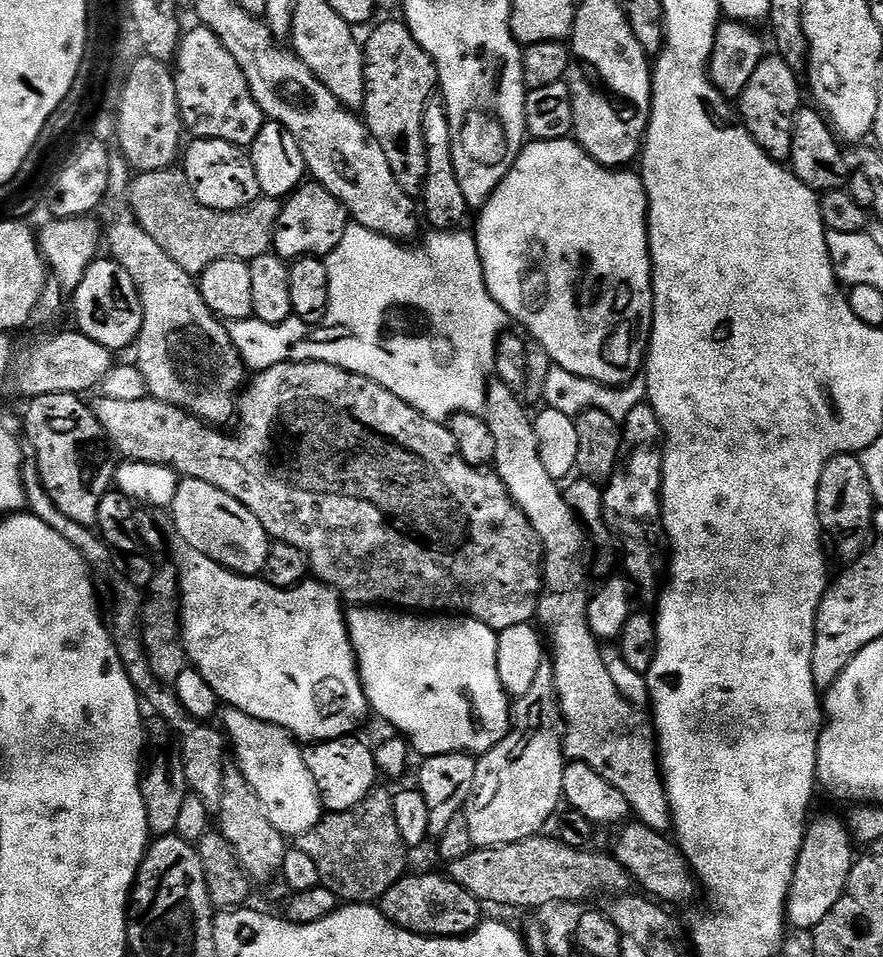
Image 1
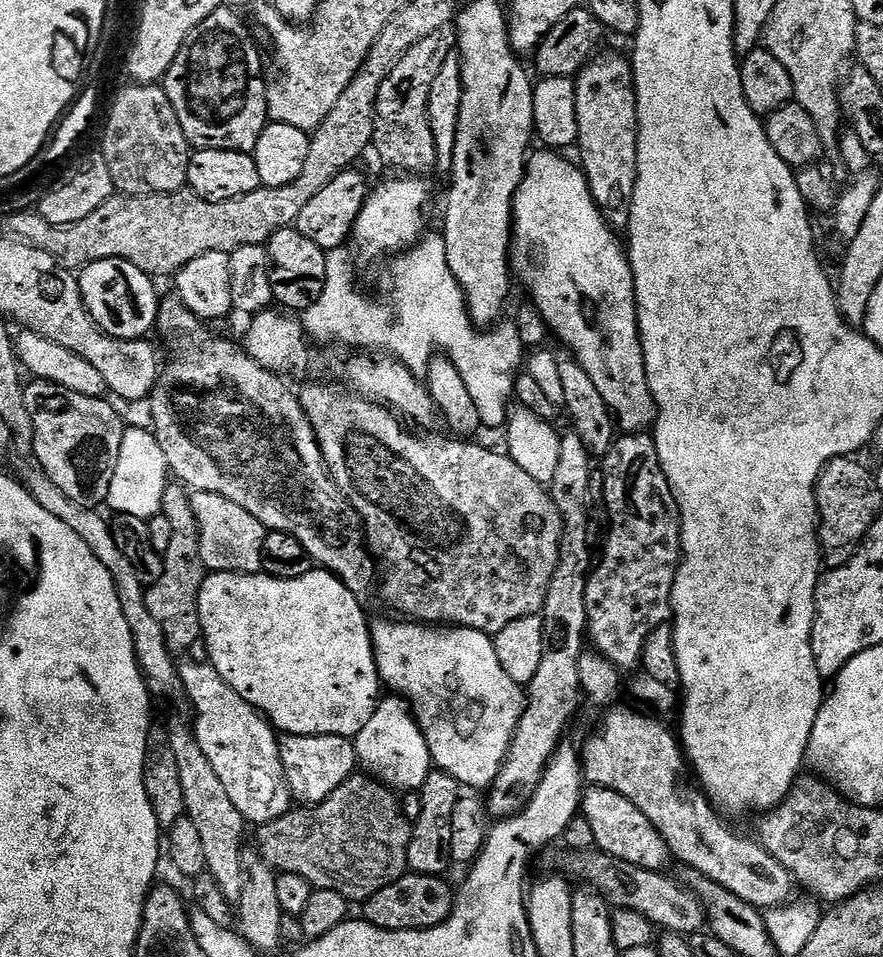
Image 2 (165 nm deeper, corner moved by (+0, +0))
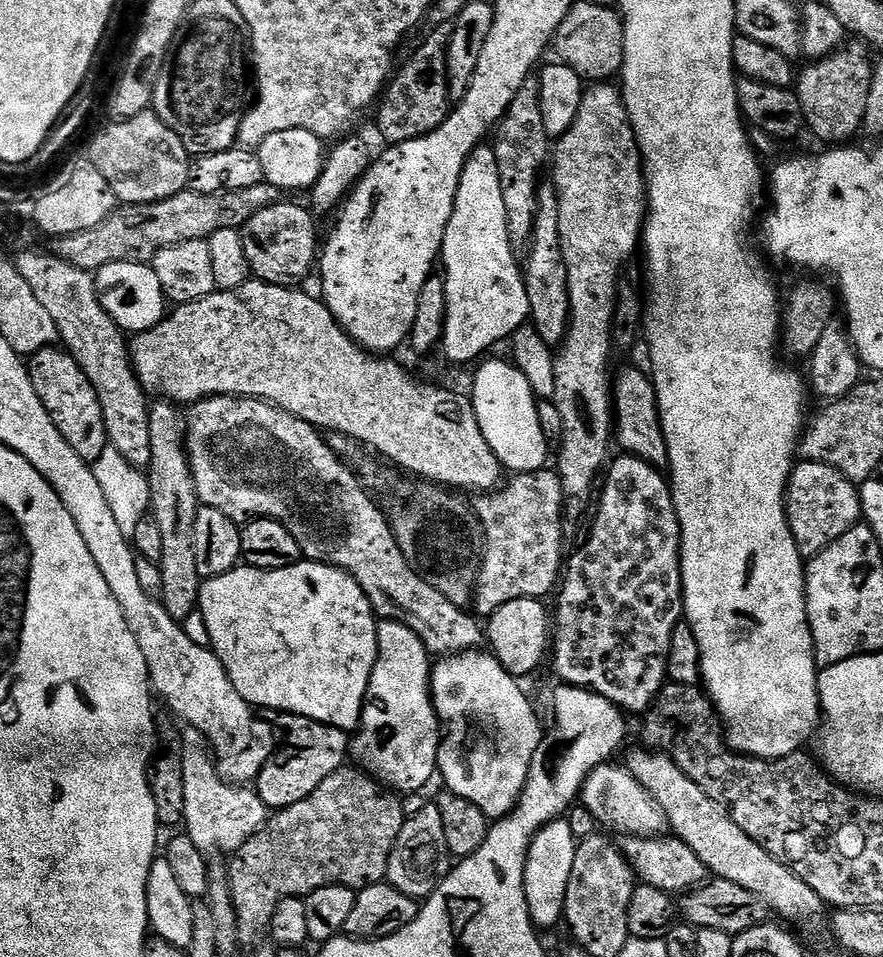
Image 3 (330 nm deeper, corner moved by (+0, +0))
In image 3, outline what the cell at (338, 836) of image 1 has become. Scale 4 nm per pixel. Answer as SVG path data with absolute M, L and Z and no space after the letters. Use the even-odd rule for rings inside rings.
M355 767L339 768L326 778L302 802L273 811L265 819L264 827L258 829L227 861L228 885L232 905L236 907L239 927L260 928L269 923L278 906L286 898L309 896L322 886L341 884L357 890L379 884L388 875L390 850L402 830L406 817L399 799L379 780L372 779L367 772Z

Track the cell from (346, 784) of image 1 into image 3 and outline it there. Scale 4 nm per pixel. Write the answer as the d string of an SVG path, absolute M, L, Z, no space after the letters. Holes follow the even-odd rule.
M304 722L301 725L301 728L296 728L289 734L288 744L281 743L273 751L272 757L268 759L266 766L262 766L258 778L254 781L254 791L259 796L260 801L264 803L265 809L279 810L294 802L302 802L302 798L314 794L314 790L318 790L318 786L326 778L330 778L330 774L334 774L339 768L345 767L346 757L350 752L349 733L343 732L341 728L329 728L327 724Z

